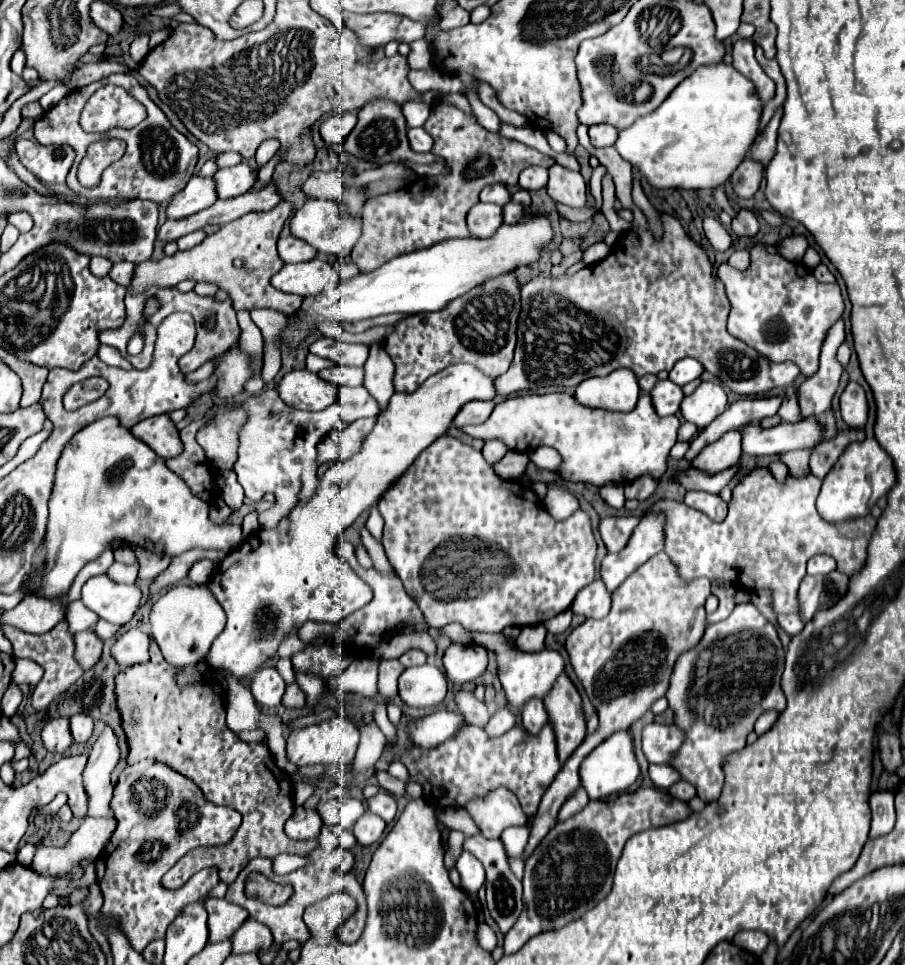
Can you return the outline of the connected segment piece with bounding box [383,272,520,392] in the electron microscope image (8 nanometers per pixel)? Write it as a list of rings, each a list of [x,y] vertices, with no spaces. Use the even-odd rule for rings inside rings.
[[[506,272],[472,288],[472,292],[452,300],[438,312],[402,318],[383,342],[384,350],[396,364],[396,392],[414,392],[432,374],[458,362],[474,364],[490,378],[504,374],[514,356],[518,316],[520,282],[514,272]]]

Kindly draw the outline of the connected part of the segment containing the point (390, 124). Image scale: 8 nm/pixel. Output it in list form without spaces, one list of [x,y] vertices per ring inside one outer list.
[[[372,100],[366,106],[360,108],[358,112],[358,124],[354,126],[354,130],[350,132],[350,136],[344,142],[344,152],[362,158],[366,162],[372,162],[376,166],[388,164],[388,162],[402,162],[404,166],[412,168],[418,176],[436,176],[436,174],[444,174],[446,166],[444,160],[440,160],[438,156],[432,154],[418,154],[412,152],[410,144],[408,144],[408,136],[406,136],[406,120],[402,114],[402,106],[390,100]]]

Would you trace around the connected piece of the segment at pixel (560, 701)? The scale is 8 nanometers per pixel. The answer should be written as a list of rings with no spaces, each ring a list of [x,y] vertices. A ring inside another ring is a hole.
[[[566,674],[556,680],[556,688],[552,688],[548,698],[544,698],[544,706],[550,718],[550,726],[556,734],[558,758],[560,762],[566,762],[586,736],[582,700]]]

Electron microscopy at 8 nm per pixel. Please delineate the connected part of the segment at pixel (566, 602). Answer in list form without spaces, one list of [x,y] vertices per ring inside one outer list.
[[[440,436],[436,442],[432,442],[418,458],[416,462],[404,472],[404,476],[400,478],[400,482],[396,482],[378,502],[378,510],[384,518],[384,550],[386,556],[392,564],[392,568],[396,570],[396,574],[400,576],[404,588],[408,590],[408,594],[416,600],[418,608],[424,614],[424,620],[428,626],[440,628],[444,624],[450,622],[458,622],[468,630],[474,632],[500,632],[506,626],[532,626],[532,624],[542,624],[548,618],[564,612],[570,608],[572,600],[576,598],[576,594],[588,586],[594,580],[596,574],[596,540],[594,540],[594,532],[592,532],[592,520],[584,510],[576,510],[570,518],[566,520],[554,520],[550,516],[550,512],[544,508],[544,504],[538,500],[538,496],[532,492],[530,486],[524,486],[518,480],[502,480],[500,476],[496,476],[496,472],[492,472],[492,466],[484,460],[482,452],[474,450],[472,446],[450,438],[450,436]]]

